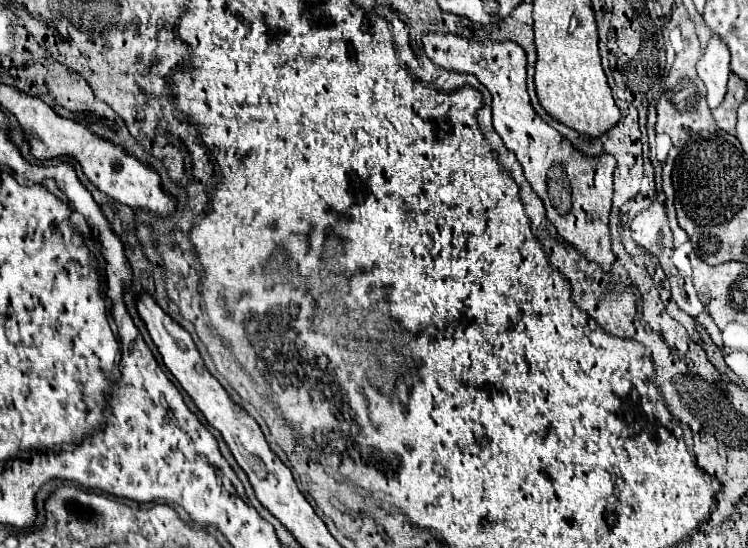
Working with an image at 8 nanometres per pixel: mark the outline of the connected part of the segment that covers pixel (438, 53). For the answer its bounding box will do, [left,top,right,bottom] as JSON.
[422,33,616,273]

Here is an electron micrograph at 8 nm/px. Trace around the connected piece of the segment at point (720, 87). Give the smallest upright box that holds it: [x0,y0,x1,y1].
[696,39,730,109]

